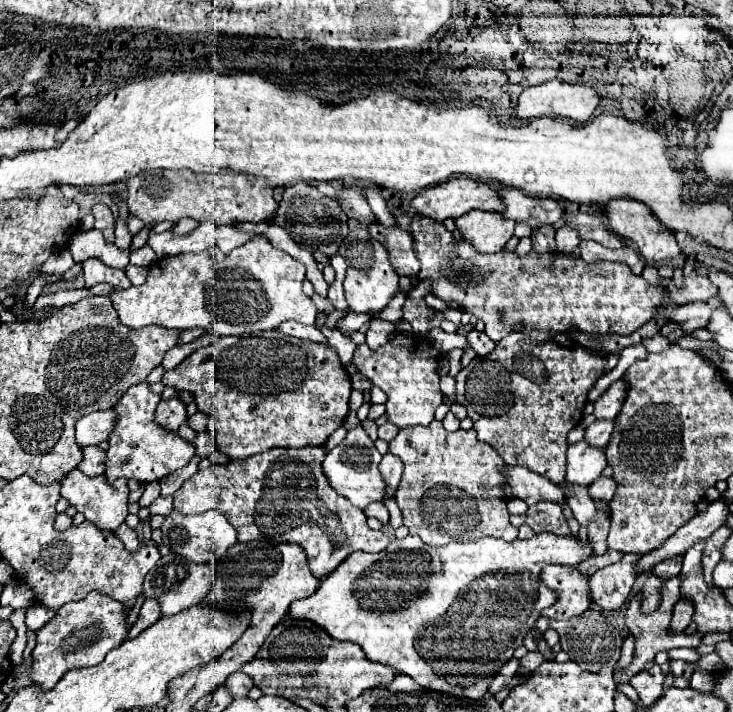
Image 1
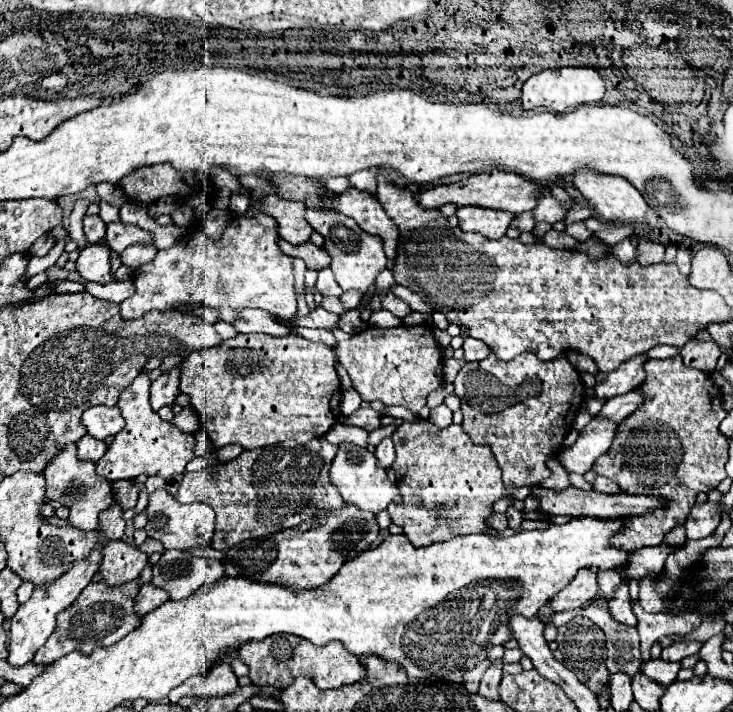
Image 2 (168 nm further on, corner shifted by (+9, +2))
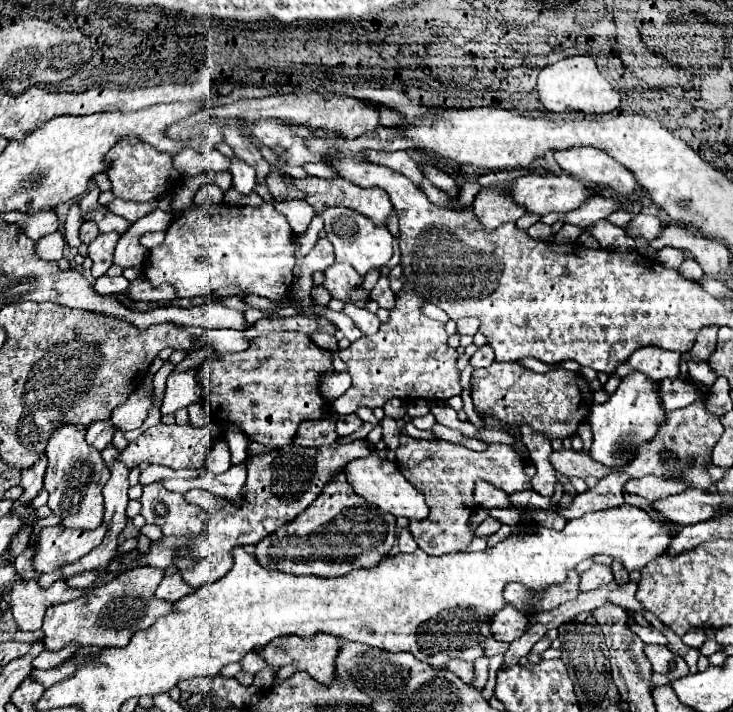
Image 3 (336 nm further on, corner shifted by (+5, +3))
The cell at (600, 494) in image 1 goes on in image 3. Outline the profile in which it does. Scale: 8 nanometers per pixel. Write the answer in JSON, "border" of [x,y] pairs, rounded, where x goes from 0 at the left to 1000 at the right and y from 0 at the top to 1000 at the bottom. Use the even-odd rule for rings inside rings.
{"border":[[[879,669],[870,674],[857,674],[851,680],[854,694],[876,697],[884,705],[892,705],[898,699],[909,699],[909,697],[922,694],[928,688],[936,688],[936,680],[930,674],[898,674],[895,669]]]}

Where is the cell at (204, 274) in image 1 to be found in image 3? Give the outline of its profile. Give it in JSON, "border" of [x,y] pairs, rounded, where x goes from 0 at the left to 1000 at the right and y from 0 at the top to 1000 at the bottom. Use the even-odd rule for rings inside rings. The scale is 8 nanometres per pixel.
{"border":[[[278,287],[251,295],[226,323],[226,337],[202,357],[199,390],[210,404],[218,399],[232,399],[243,419],[284,416],[308,402],[325,402],[338,413],[360,416],[371,424],[382,424],[393,416],[398,402],[401,376],[401,326],[387,301],[377,298],[371,287],[357,289],[311,289],[311,287]]]}

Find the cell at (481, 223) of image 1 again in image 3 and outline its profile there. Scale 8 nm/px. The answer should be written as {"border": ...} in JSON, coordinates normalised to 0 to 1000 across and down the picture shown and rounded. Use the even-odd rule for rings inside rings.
{"border":[[[663,261],[649,272],[644,298],[663,326],[671,326],[682,315],[704,312],[709,303],[718,301],[718,295],[701,287],[701,281],[696,281],[696,275],[690,275],[690,270],[685,270],[679,261]]]}

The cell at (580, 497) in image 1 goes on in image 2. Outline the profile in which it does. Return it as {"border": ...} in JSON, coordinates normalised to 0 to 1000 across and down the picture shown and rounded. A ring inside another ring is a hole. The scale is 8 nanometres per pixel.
{"border":[[[750,642],[750,647],[745,647],[745,653],[750,659],[750,670],[735,678],[738,684],[757,688],[760,681],[778,681],[775,664],[772,664],[772,659],[767,656],[767,650],[759,642]]]}

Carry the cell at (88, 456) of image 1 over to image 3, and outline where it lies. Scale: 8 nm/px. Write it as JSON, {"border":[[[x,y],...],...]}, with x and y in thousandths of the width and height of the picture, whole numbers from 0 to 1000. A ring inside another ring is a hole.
{"border":[[[145,590],[145,593],[134,593],[134,596],[126,596],[120,604],[117,604],[117,621],[123,626],[128,626],[131,632],[142,632],[145,626],[153,624],[153,612],[156,612],[156,601],[153,596]]]}

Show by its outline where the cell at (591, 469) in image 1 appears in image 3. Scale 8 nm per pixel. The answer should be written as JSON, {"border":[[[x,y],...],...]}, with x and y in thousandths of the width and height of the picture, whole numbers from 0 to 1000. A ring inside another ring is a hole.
{"border":[[[862,522],[854,534],[846,537],[843,548],[829,559],[829,565],[808,570],[802,587],[810,610],[805,640],[813,649],[821,649],[827,654],[849,654],[854,652],[854,646],[859,646],[865,629],[876,624],[876,618],[887,618],[887,612],[892,612],[892,607],[898,604],[895,598],[906,590],[906,576],[898,567],[895,556],[895,539],[898,537],[881,534],[881,528],[876,528],[873,522]]]}

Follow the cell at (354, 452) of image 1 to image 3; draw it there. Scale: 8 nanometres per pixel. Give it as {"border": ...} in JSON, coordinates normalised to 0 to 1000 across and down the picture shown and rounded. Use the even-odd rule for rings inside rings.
{"border":[[[508,635],[499,643],[480,646],[469,654],[469,666],[483,685],[488,697],[494,697],[499,705],[513,708],[521,719],[529,719],[535,725],[554,725],[559,730],[578,730],[584,725],[584,713],[578,705],[578,697],[543,663],[543,654],[532,646],[516,643],[513,635]]]}

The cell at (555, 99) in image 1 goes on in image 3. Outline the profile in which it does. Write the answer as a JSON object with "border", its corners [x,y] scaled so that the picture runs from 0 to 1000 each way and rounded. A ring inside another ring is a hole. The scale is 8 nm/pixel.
{"border":[[[778,79],[753,93],[737,98],[734,107],[734,140],[750,157],[832,157],[846,149],[843,129],[819,104],[813,87],[802,79]]]}

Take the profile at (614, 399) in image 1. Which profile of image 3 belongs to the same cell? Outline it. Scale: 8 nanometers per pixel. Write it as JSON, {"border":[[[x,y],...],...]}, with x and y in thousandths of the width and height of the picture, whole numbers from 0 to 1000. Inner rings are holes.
{"border":[[[870,489],[862,500],[843,511],[838,525],[851,534],[862,522],[876,522],[887,534],[922,531],[928,525],[928,494],[911,494],[903,489]]]}

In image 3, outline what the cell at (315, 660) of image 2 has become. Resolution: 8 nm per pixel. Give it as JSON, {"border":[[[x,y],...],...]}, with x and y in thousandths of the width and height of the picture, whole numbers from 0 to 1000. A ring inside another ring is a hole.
{"border":[[[434,890],[428,899],[412,899],[409,893],[382,893],[377,902],[368,902],[349,913],[349,919],[371,938],[385,938],[398,933],[404,941],[420,944],[428,955],[439,961],[453,961],[458,955],[458,924],[464,916],[464,902],[450,890]]]}

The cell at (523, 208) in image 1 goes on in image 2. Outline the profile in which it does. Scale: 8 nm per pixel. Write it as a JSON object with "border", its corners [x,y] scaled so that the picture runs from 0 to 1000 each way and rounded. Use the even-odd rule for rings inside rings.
{"border":[[[739,274],[739,277],[734,279],[731,294],[729,294],[726,299],[729,299],[731,310],[761,313],[761,310],[769,310],[769,308],[772,308],[778,288],[780,288],[780,285],[764,285],[764,282],[756,279],[753,274]]]}

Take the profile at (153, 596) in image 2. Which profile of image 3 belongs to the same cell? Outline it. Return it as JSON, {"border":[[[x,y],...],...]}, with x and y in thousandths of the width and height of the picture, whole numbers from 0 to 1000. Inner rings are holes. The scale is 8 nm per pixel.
{"border":[[[240,803],[240,806],[235,806],[235,809],[224,809],[210,834],[213,834],[213,840],[229,843],[229,846],[237,848],[240,843],[246,843],[248,837],[254,837],[254,834],[259,834],[259,831],[265,831],[265,826],[259,826],[259,823],[243,809],[243,803]]]}

